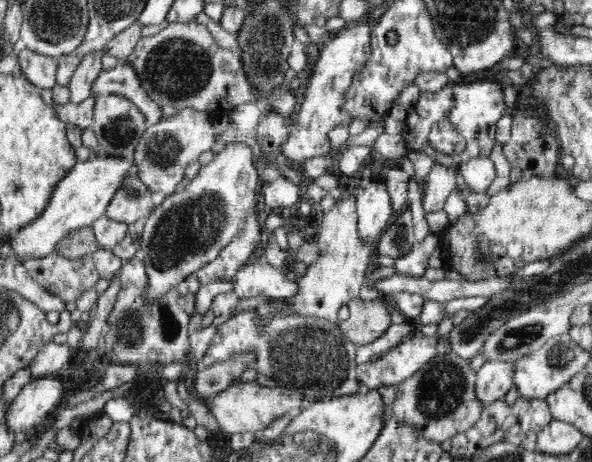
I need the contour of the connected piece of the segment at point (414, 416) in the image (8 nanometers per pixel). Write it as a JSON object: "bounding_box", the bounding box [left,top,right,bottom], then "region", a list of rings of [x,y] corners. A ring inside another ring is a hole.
{"bounding_box":[395,351,484,441],"region":[[[439,351],[416,373],[395,386],[395,416],[400,421],[417,425],[419,433],[428,439],[446,441],[457,433],[468,431],[480,419],[484,407],[476,395],[476,382],[477,372],[470,367],[470,360],[454,352],[443,354]]]}

